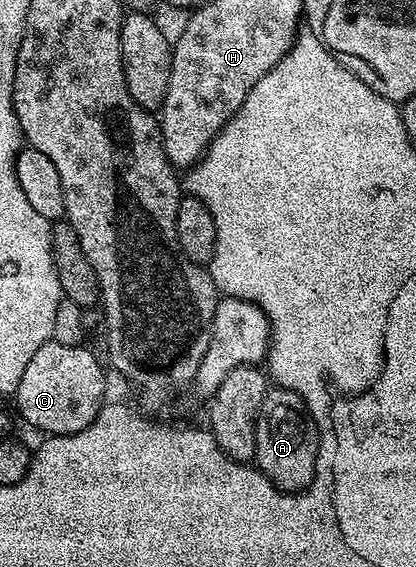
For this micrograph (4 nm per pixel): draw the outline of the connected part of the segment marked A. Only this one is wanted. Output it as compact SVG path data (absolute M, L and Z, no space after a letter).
M271 388L258 412L256 452L253 455L257 469L283 493L300 493L314 481L319 440L318 425L310 418L309 407L304 403L304 399L300 399L300 395L296 395L295 389Z

